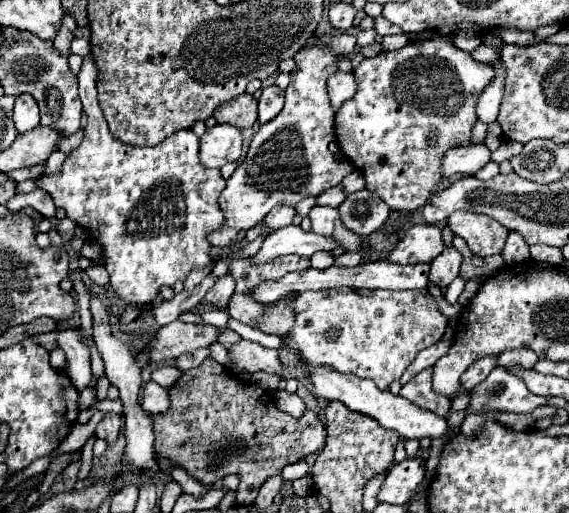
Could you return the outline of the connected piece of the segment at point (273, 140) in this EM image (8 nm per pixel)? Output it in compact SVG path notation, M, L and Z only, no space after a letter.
M320 35L318 37L322 45L312 45L312 47L302 47L294 61L296 67L290 72L290 84L285 89L284 109L278 113L278 117L274 117L272 121L268 121L266 125L262 125L258 129L258 133L254 135L248 155L246 159L238 165L238 169L232 173L232 177L226 181L224 191L220 193L220 209L224 213L224 225L220 229L214 229L208 235L208 241L212 247L226 247L230 243L234 243L240 237L240 231L248 231L252 227L256 227L274 205L290 205L294 207L298 201L302 201L304 197L318 197L322 191L336 187L338 183L342 183L342 179L354 171L354 167L350 167L348 161L336 161L334 155L330 153L328 145L334 139L334 109L330 105L328 93L326 93L326 81L332 75L332 71L338 71L338 61L344 59L344 55L350 55L356 51L356 37L354 35Z

